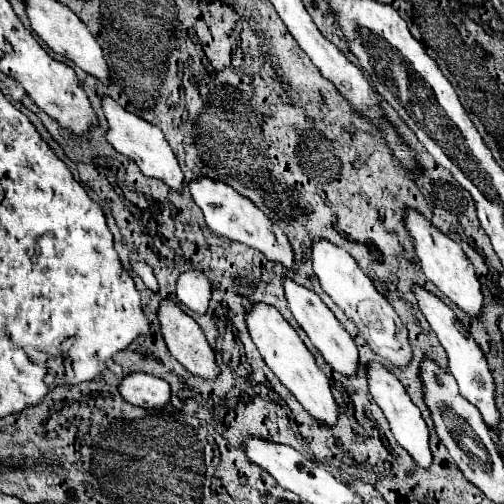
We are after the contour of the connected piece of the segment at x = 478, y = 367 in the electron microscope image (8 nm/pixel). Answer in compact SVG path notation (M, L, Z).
M414 285L412 291L414 291L414 295L416 295L416 301L418 301L418 307L420 307L422 315L426 317L426 321L430 323L430 327L432 327L432 331L436 333L438 341L442 343L442 347L444 347L446 353L448 353L448 359L450 359L448 369L450 369L450 373L454 375L454 379L456 379L456 383L458 383L458 387L460 387L460 393L462 393L472 405L476 405L476 407L480 409L484 421L486 421L490 427L496 427L500 415L498 415L498 409L496 409L496 405L494 405L494 381L492 381L492 373L490 373L490 369L488 369L488 365L486 365L486 359L484 359L480 347L478 347L476 341L472 339L470 331L458 321L458 317L454 315L454 311L452 311L438 295L434 295L434 293L430 293L430 291L418 287L418 285Z

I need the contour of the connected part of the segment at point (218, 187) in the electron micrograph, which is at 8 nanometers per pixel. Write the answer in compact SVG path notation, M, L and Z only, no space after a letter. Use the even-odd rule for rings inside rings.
M208 175L194 177L188 187L190 187L190 193L192 193L196 205L202 209L206 225L210 227L210 231L214 231L216 235L246 243L254 249L260 249L268 259L278 261L288 269L294 267L294 253L292 253L292 247L290 247L286 235L248 197L240 195L228 183L220 183Z

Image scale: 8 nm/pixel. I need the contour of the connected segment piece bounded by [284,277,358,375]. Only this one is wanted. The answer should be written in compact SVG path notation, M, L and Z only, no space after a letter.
M284 277L284 289L286 289L286 299L288 299L288 307L290 307L292 315L296 317L300 327L306 331L312 345L322 353L326 363L330 363L330 367L342 375L354 375L354 371L358 367L358 349L356 349L350 333L342 327L342 323L336 319L336 315L326 307L326 303L320 299L320 295L288 277Z

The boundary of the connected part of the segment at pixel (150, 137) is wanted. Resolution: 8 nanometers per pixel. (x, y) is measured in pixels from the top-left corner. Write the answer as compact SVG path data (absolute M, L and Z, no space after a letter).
M102 97L102 109L104 109L104 115L106 115L106 121L108 121L108 131L106 131L106 141L122 155L130 157L136 161L136 165L140 167L140 171L148 177L156 177L156 179L162 179L164 183L168 183L172 189L180 191L182 189L182 181L184 181L184 175L180 171L180 165L170 149L170 145L166 143L162 131L144 121L142 117L134 115L134 113L128 113L120 103L116 103L112 97Z

